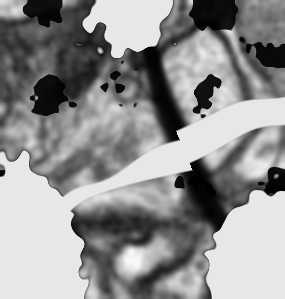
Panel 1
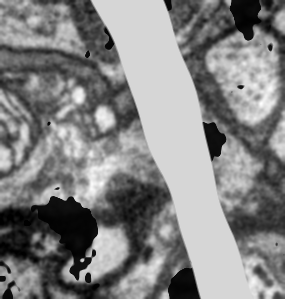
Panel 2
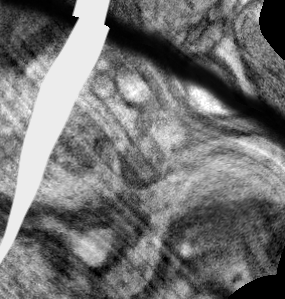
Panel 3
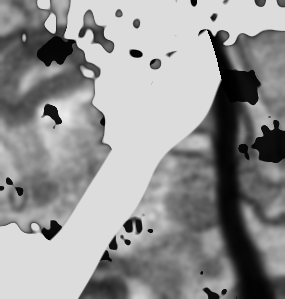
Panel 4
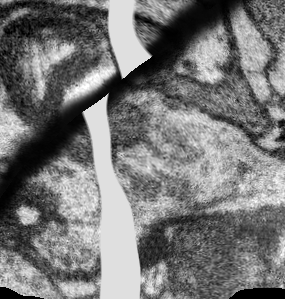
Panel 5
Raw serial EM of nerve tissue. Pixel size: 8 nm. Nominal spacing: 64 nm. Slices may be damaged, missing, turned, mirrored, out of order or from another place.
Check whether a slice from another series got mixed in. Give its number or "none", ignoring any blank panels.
none

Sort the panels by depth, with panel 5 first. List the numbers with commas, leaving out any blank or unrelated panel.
5, 4, 3, 1, 2

